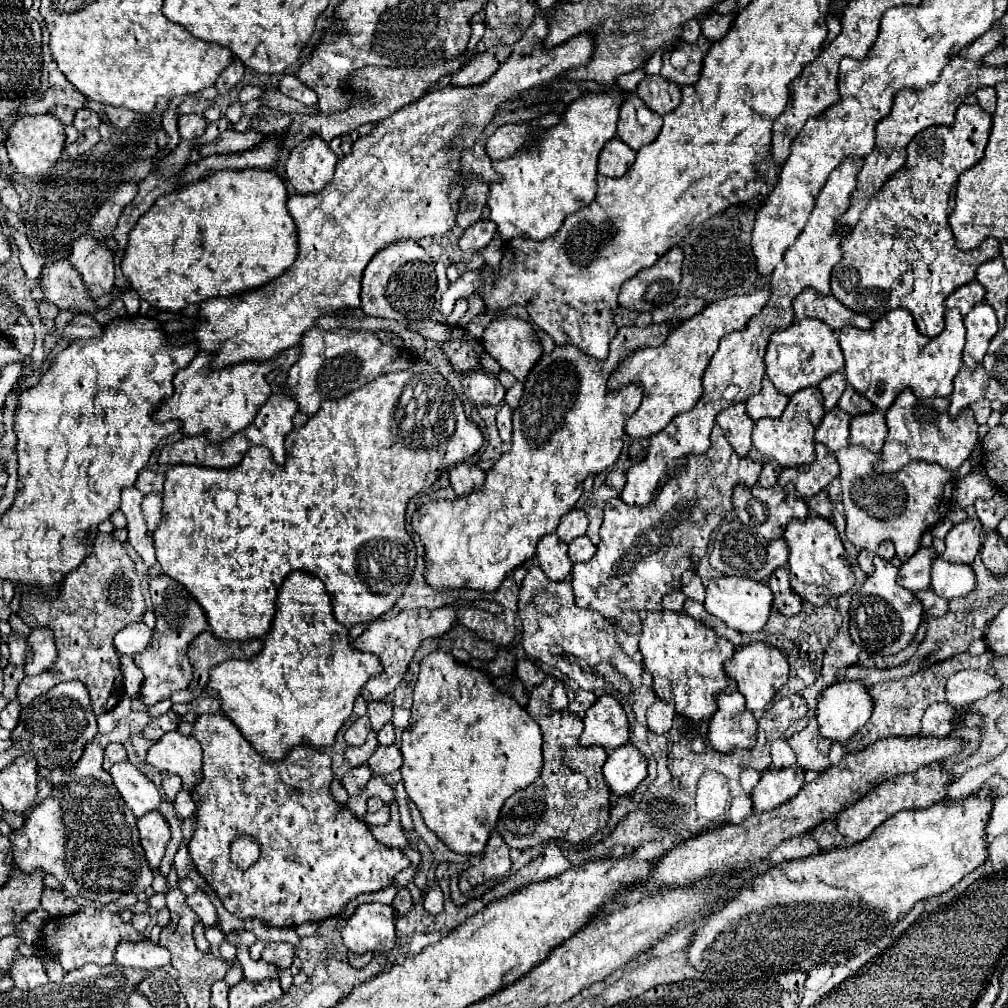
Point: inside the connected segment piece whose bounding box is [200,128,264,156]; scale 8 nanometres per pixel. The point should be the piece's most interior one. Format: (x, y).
(228, 142)

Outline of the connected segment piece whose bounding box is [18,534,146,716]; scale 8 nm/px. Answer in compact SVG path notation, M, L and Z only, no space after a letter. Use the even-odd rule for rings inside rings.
M98 534L92 554L76 570L64 576L56 598L48 598L36 588L32 588L28 596L22 596L18 616L24 622L44 620L44 626L50 626L54 630L58 660L46 672L38 676L26 676L20 682L20 704L30 704L36 696L48 692L60 682L78 680L88 688L96 716L112 710L124 696L120 662L114 652L112 640L118 630L122 630L130 622L142 620L144 612L146 604L140 588L140 578L122 542L118 542L110 534Z

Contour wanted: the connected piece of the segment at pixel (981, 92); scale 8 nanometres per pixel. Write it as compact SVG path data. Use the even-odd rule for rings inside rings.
M978 88L976 98L978 98L978 104L988 114L994 114L994 110L996 110L996 92L994 92L994 88Z

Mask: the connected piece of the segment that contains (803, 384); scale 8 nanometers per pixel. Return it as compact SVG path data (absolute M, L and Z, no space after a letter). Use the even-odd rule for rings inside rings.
M808 318L802 322L794 322L788 328L778 330L770 336L770 344L766 350L766 376L784 396L792 396L802 388L818 386L824 378L842 368L844 356L838 344L838 336L832 328L828 328L828 324L820 320Z

